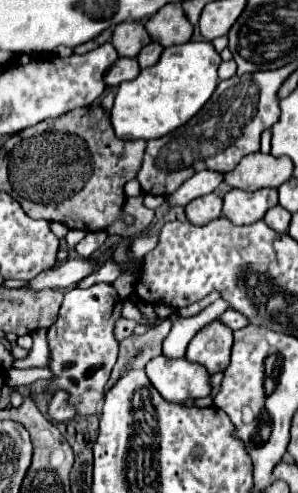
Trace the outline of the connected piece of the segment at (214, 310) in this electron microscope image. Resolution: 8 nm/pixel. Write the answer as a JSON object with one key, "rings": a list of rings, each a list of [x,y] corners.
{"rings":[[[224,299],[214,301],[212,305],[208,305],[202,313],[194,315],[194,317],[178,317],[170,315],[170,319],[174,319],[176,325],[172,325],[170,335],[164,339],[164,355],[168,355],[170,359],[182,359],[186,353],[186,347],[190,343],[190,339],[198,333],[198,329],[202,329],[204,325],[208,325],[210,321],[218,319],[224,311],[228,311],[230,305]]]}

